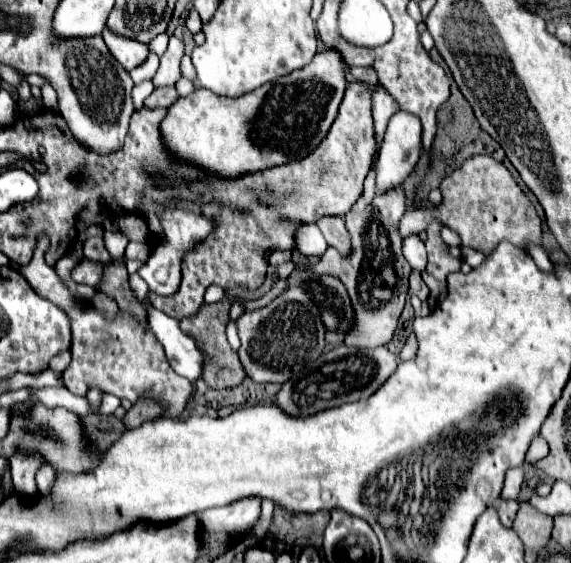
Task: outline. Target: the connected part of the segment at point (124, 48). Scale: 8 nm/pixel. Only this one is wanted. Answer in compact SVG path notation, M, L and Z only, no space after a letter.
M104 29L102 31L102 37L110 49L110 53L116 57L116 61L132 71L134 67L138 67L142 61L146 61L146 53L148 53L148 47L144 43L138 43L138 41L132 41L128 37L120 37L116 33L112 33L110 29Z

